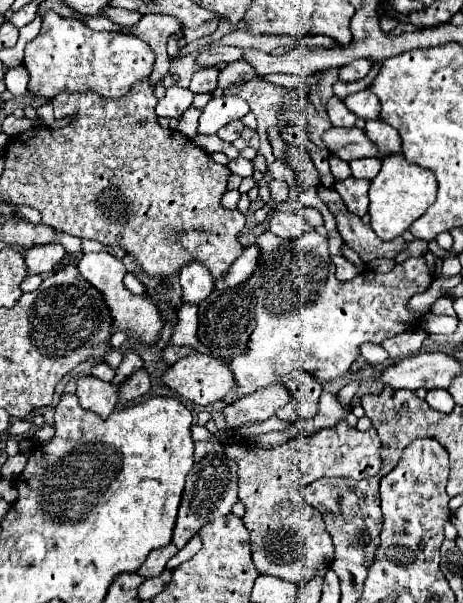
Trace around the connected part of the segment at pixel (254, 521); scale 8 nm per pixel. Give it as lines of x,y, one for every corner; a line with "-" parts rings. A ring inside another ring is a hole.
346,422
322,428
312,436
298,436
276,448
228,442
224,444
224,454
238,464
238,498
246,506
242,522
250,532
254,566
260,574
278,576
296,586
314,578
316,568
332,562
334,556
332,538
324,528
324,520
320,512
304,500
302,490
322,476
372,478
384,464
378,432
374,428
360,432

